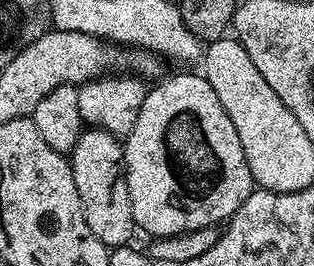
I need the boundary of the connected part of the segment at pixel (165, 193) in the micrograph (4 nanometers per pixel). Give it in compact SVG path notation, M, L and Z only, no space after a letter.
M179 74L176 78L167 78L160 86L151 86L141 104L141 112L137 116L137 124L133 124L133 132L129 132L123 146L123 165L127 176L127 191L129 192L129 204L131 216L135 220L136 227L144 230L147 236L168 238L174 234L184 234L197 228L205 228L222 223L230 219L231 215L241 208L241 204L253 189L253 179L249 172L249 164L245 160L245 152L241 148L241 136L237 136L237 128L233 128L233 120L229 120L229 112L217 100L217 92L207 83L206 77L195 74Z

